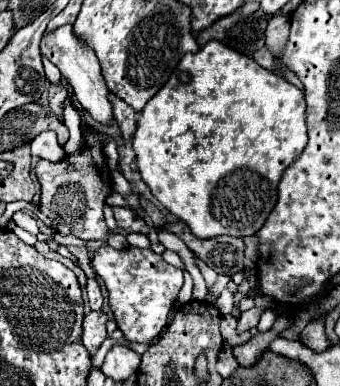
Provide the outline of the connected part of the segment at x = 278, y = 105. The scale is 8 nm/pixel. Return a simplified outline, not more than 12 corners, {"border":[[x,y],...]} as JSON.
{"border":[[217,40],[141,110],[151,194],[253,236],[307,146],[303,92]]}

